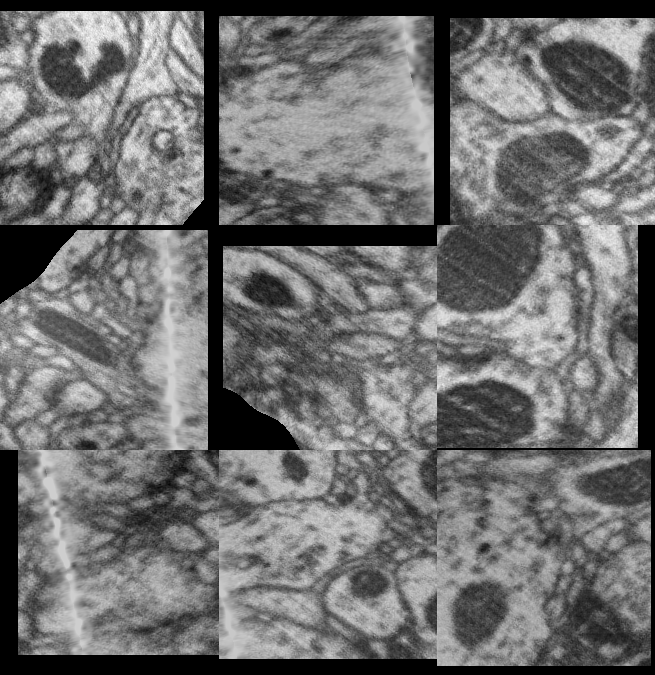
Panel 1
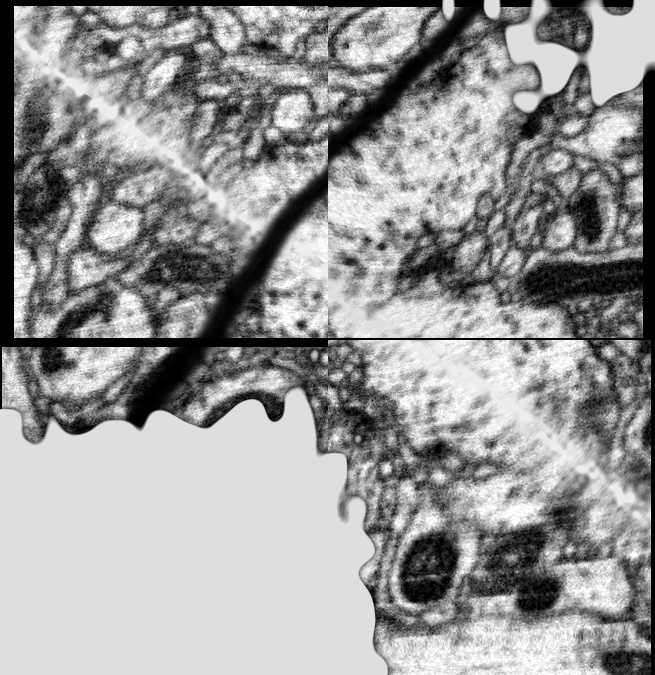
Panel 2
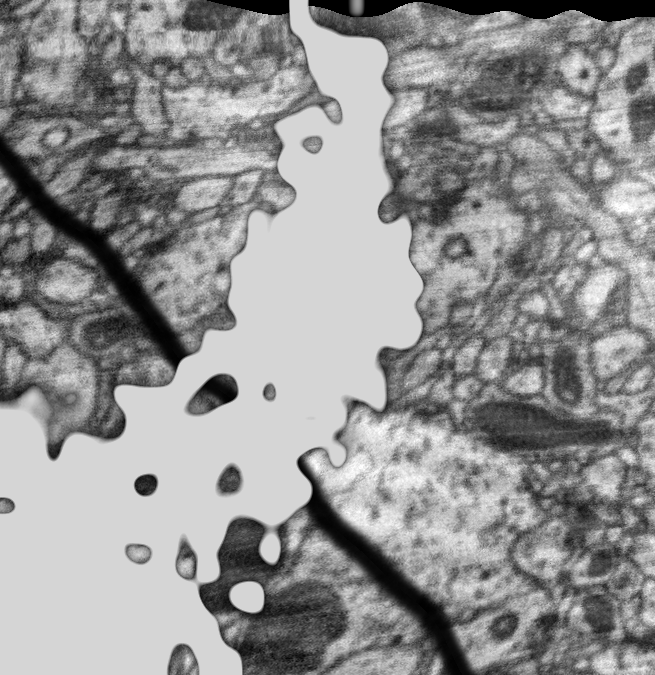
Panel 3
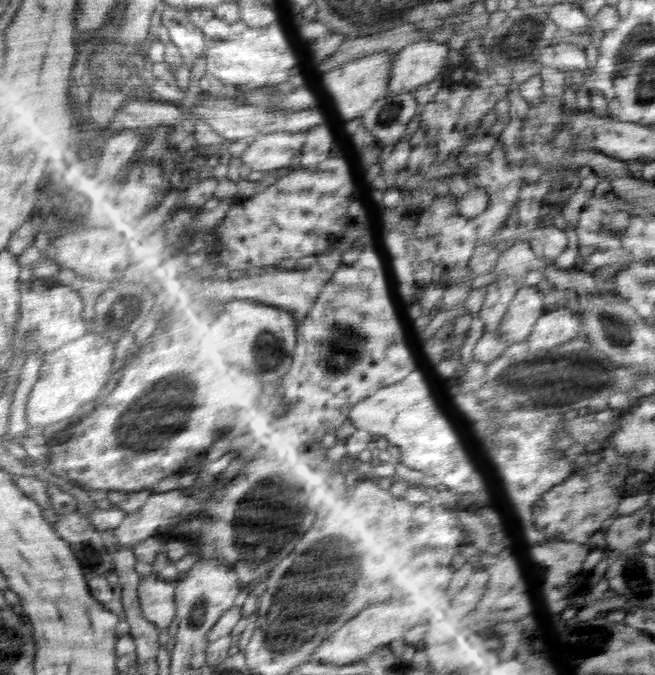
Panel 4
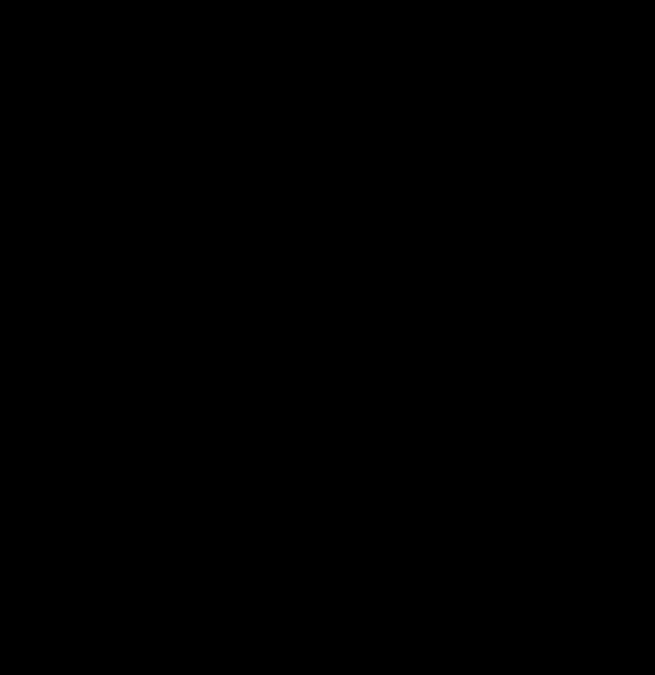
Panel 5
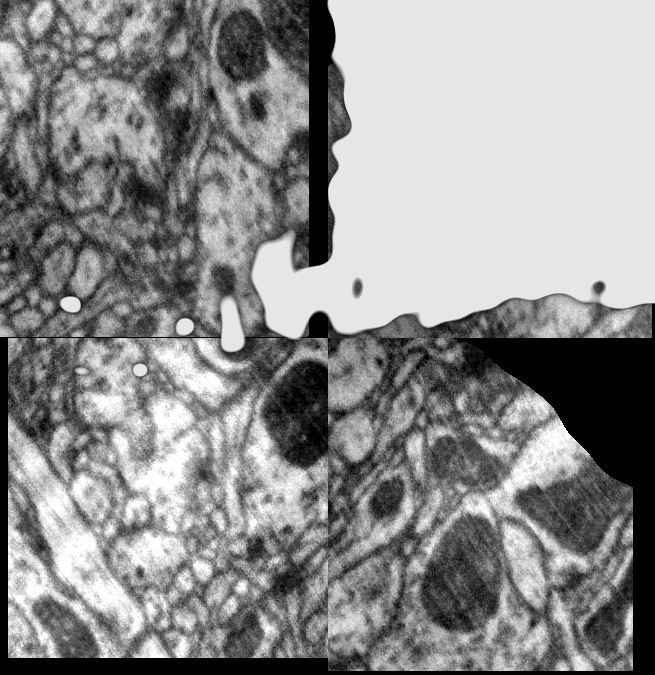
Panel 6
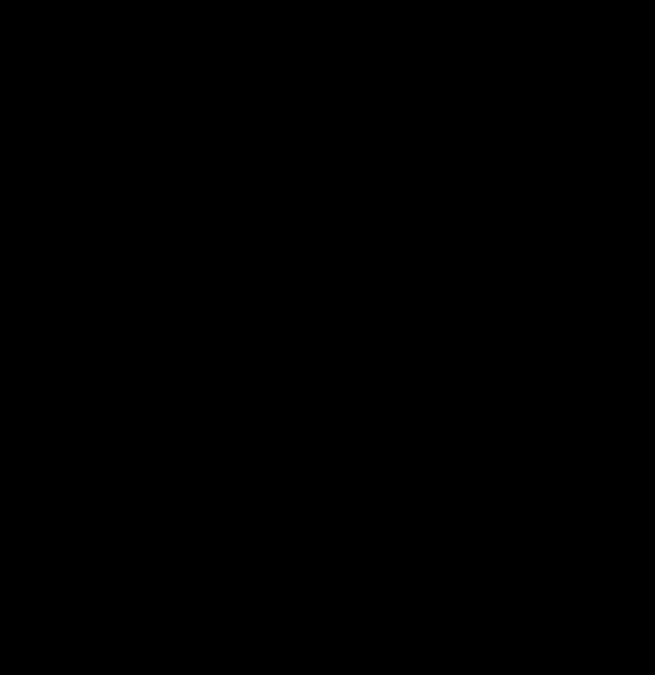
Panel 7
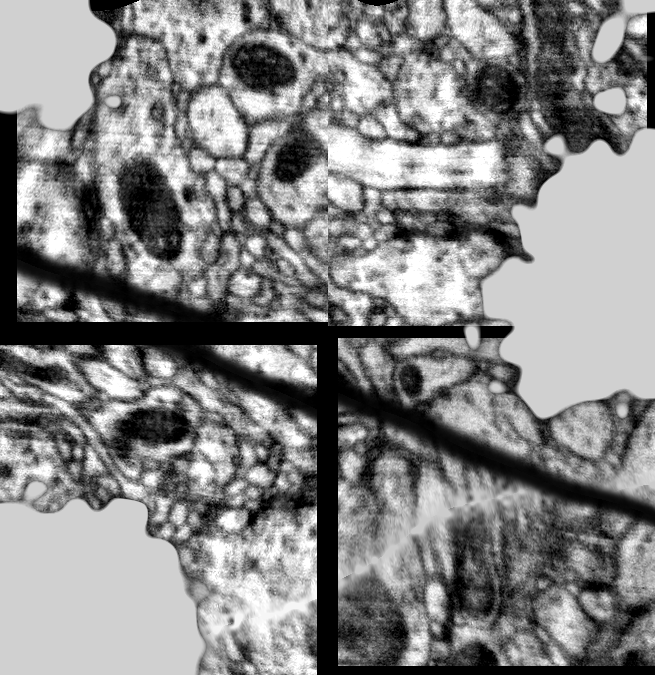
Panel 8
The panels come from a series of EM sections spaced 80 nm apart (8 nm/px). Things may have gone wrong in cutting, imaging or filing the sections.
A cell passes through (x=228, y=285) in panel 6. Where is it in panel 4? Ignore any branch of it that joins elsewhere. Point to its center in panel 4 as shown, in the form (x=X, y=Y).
(x=570, y=510)

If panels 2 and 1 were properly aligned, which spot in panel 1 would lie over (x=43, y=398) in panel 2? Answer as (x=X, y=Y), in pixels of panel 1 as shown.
(x=132, y=51)

